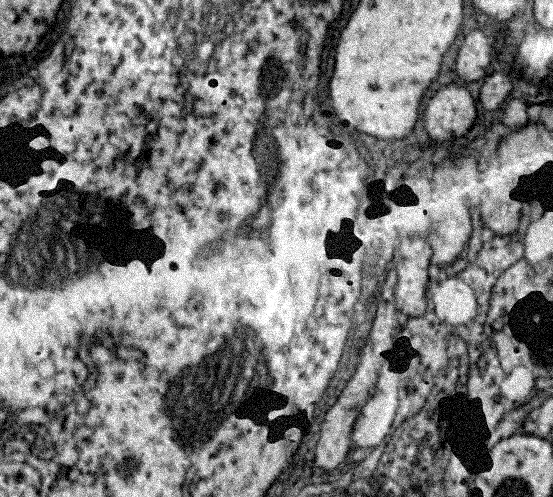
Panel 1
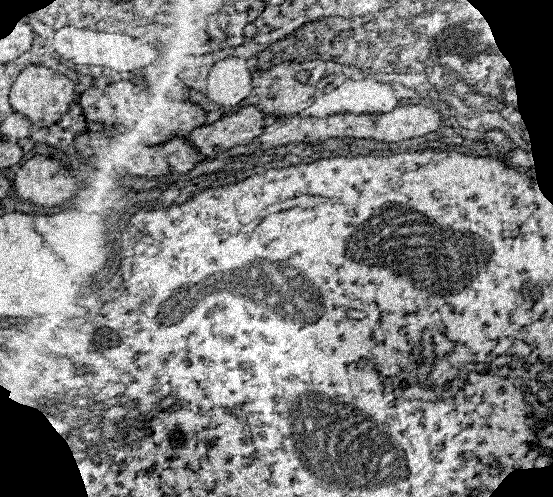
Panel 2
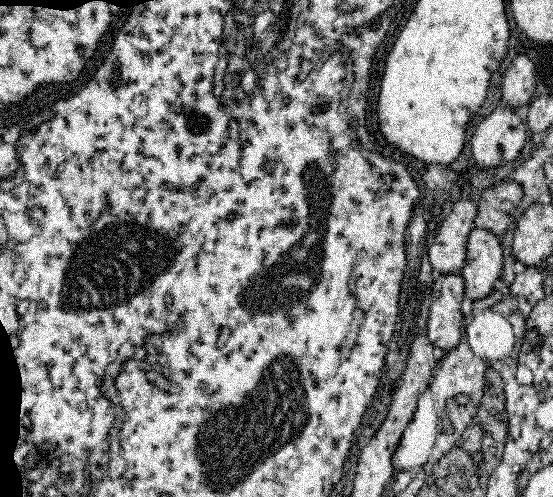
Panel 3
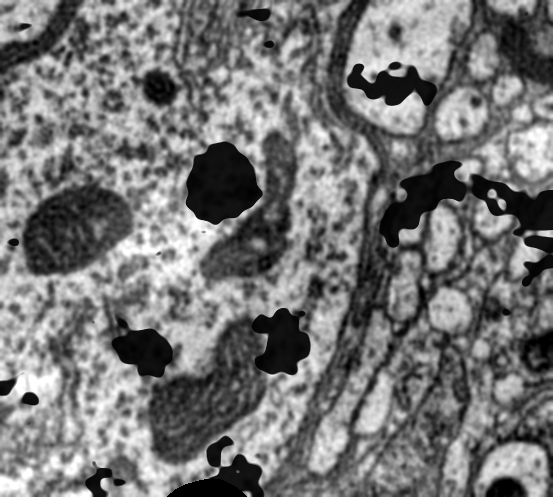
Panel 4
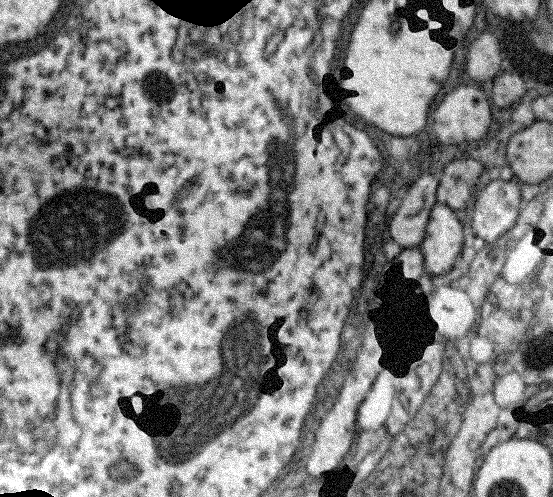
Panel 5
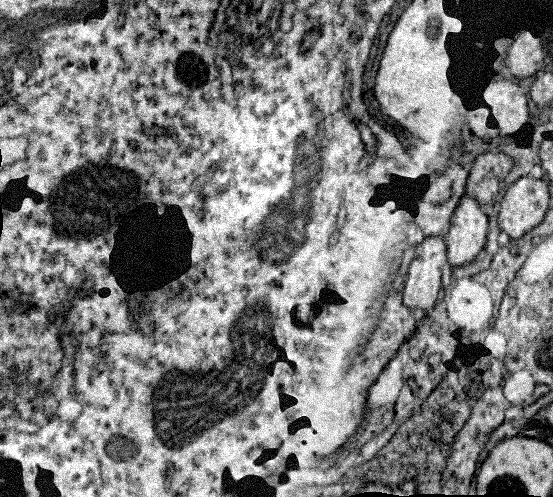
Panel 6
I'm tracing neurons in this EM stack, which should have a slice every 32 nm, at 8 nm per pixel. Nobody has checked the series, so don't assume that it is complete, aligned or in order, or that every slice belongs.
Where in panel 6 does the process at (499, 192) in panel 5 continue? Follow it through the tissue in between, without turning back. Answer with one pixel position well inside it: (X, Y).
(526, 206)

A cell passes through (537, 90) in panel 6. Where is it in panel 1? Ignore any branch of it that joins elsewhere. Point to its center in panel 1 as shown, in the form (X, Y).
(495, 89)

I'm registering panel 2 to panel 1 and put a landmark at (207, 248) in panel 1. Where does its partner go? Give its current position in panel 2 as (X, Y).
(284, 317)

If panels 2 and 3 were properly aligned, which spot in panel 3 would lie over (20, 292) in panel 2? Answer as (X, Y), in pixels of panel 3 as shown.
(411, 64)

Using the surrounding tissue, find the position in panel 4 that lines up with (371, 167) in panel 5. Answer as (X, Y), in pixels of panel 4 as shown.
(371, 167)

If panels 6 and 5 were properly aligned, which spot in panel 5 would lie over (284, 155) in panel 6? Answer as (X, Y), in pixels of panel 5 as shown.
(258, 163)

